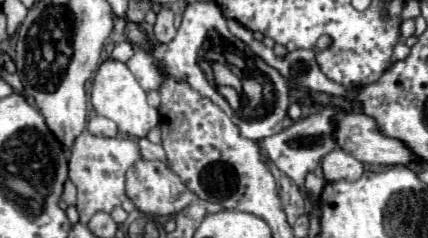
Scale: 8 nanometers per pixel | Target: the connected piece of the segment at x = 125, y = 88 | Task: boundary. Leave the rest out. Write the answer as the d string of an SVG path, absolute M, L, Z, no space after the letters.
M104 61L100 65L100 69L94 77L94 83L92 83L90 101L92 101L92 107L98 115L104 115L104 117L112 119L118 125L120 133L124 133L128 137L134 137L134 139L146 137L148 131L154 129L160 123L160 115L154 107L148 105L144 89L134 79L130 69L120 61Z

